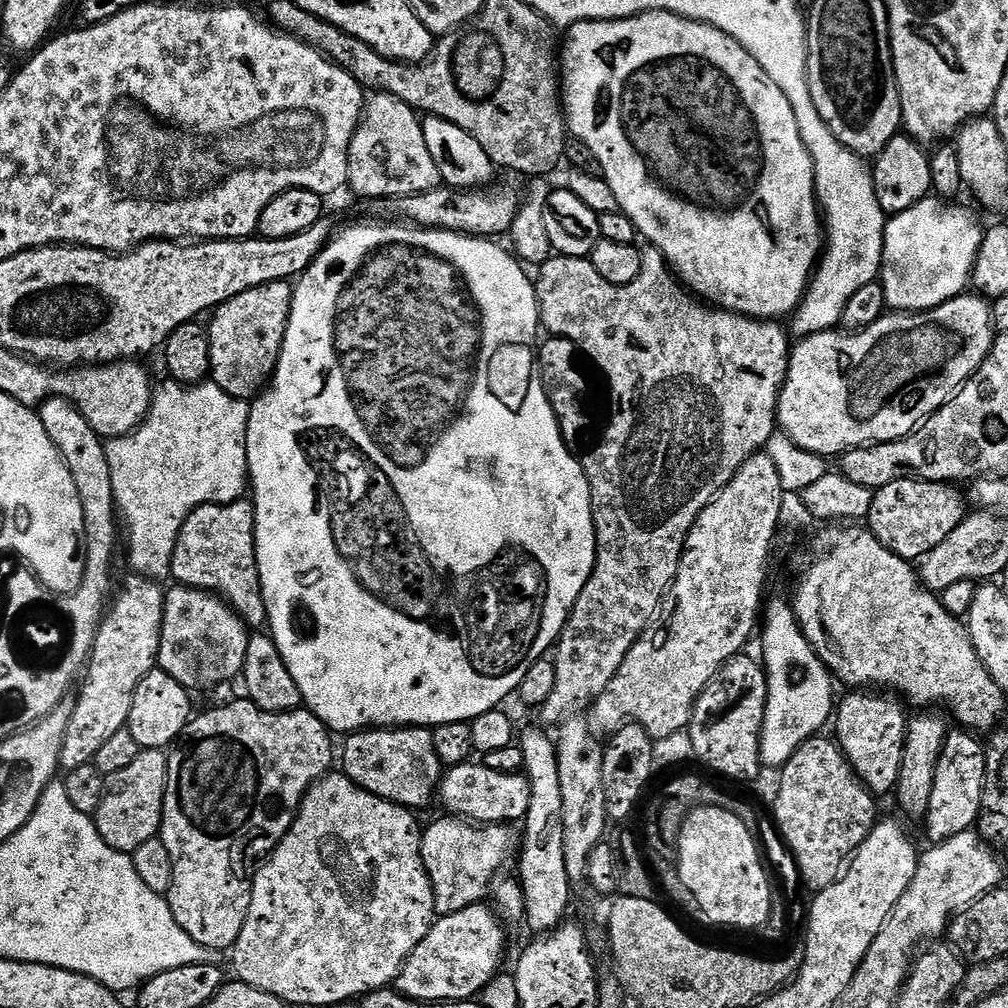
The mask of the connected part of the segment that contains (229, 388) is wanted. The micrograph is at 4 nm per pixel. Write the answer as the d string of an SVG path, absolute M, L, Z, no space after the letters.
M279 280L278 282L270 282L266 286L254 286L254 290L246 290L237 296L231 296L225 304L220 304L211 313L212 321L207 321L206 327L208 329L208 341L210 342L210 380L211 383L217 384L222 390L226 390L226 394L230 394L239 400L251 401L253 398L260 395L265 388L268 387L272 375L276 373L278 366L278 358L282 354L282 342L286 338L286 326L290 318L290 310L292 309L292 290L293 285L286 280Z

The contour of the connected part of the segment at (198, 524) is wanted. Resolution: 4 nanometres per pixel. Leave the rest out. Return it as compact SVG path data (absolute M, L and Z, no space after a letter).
M241 498L229 504L203 504L186 518L172 551L171 579L185 588L211 592L220 597L240 615L249 629L265 627L268 615L260 589L260 575L256 561L256 506L251 499Z

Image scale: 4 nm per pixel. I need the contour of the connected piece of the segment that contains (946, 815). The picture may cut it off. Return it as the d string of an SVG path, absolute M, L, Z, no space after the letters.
M952 730L944 739L942 758L938 758L938 770L934 770L934 791L930 794L930 806L926 823L932 844L941 844L954 834L971 832L980 819L980 803L986 774L986 748L981 737L968 730Z

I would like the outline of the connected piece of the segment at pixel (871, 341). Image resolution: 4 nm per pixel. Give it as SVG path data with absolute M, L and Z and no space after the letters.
M979 294L968 295L958 295L928 312L889 311L882 318L878 318L878 322L874 322L874 326L866 326L866 330L861 332L833 330L803 337L797 343L800 345L797 348L795 345L791 349L788 358L788 373L784 378L784 384L780 388L780 400L776 403L779 431L788 436L802 451L813 452L813 454L825 458L831 458L831 456L836 458L845 452L849 452L852 448L866 448L870 444L885 444L891 440L900 440L911 434L929 416L934 415L947 400L956 395L956 391L976 373L978 366L982 366L985 358L992 353L992 342L998 335L994 327L993 305Z

